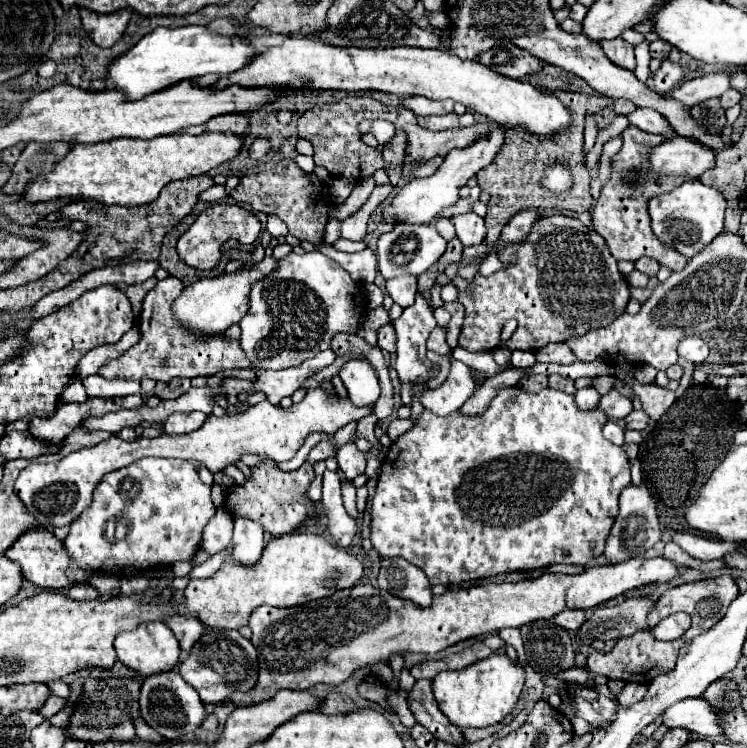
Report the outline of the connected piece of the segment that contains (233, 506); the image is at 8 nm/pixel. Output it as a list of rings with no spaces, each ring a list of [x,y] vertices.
[[[260,456],[260,464],[250,468],[250,478],[246,478],[244,484],[240,486],[232,484],[226,490],[224,508],[232,514],[232,518],[242,516],[260,522],[264,526],[264,532],[270,534],[272,538],[292,534],[316,514],[316,504],[306,496],[312,480],[314,480],[314,470],[310,462],[304,462],[298,470],[292,472],[280,472],[280,468],[272,458]]]

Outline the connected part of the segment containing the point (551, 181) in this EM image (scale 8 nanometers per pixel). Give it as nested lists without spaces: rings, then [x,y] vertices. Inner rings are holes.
[[[554,164],[544,172],[544,186],[552,192],[564,192],[572,186],[572,178],[564,166]]]

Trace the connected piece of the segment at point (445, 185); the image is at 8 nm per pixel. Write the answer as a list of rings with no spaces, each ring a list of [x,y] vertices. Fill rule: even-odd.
[[[490,122],[490,132],[484,138],[480,138],[480,142],[474,142],[472,146],[468,146],[468,150],[450,152],[444,158],[442,166],[432,176],[416,178],[416,180],[410,180],[408,184],[400,186],[400,192],[394,194],[392,200],[384,202],[380,222],[384,222],[384,224],[400,224],[400,222],[430,224],[442,210],[446,210],[448,206],[454,206],[458,202],[460,186],[466,186],[466,182],[482,166],[488,166],[488,162],[492,162],[492,156],[496,156],[498,148],[502,146],[502,136],[504,136],[504,130],[500,130],[500,126]]]

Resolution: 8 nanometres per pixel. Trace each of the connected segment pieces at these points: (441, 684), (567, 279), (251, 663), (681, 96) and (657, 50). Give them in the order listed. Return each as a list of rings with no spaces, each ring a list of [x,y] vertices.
[[[506,654],[480,660],[468,668],[454,672],[440,672],[432,680],[432,690],[442,714],[458,728],[488,728],[508,716],[524,688],[524,670],[512,664]]]
[[[544,216],[534,224],[526,242],[504,248],[498,258],[512,264],[490,276],[476,274],[470,284],[460,276],[454,278],[458,300],[466,308],[458,346],[468,352],[498,348],[500,332],[510,318],[518,320],[518,328],[506,346],[536,352],[550,342],[568,338],[568,334],[608,326],[626,310],[630,300],[630,286],[618,272],[606,240],[578,218]]]
[[[206,628],[200,640],[192,646],[186,660],[180,664],[180,676],[196,688],[202,702],[220,704],[232,692],[248,692],[258,678],[258,654],[250,640],[240,636],[236,630]]]
[[[706,74],[706,76],[700,76],[700,78],[680,84],[678,88],[674,88],[670,92],[670,96],[674,100],[682,102],[684,106],[692,108],[710,98],[716,98],[716,96],[720,98],[728,88],[730,88],[728,74]]]
[[[654,40],[654,42],[650,44],[650,54],[652,54],[652,58],[666,58],[670,48],[672,48],[672,46],[670,46],[668,42],[664,42],[664,40]]]

